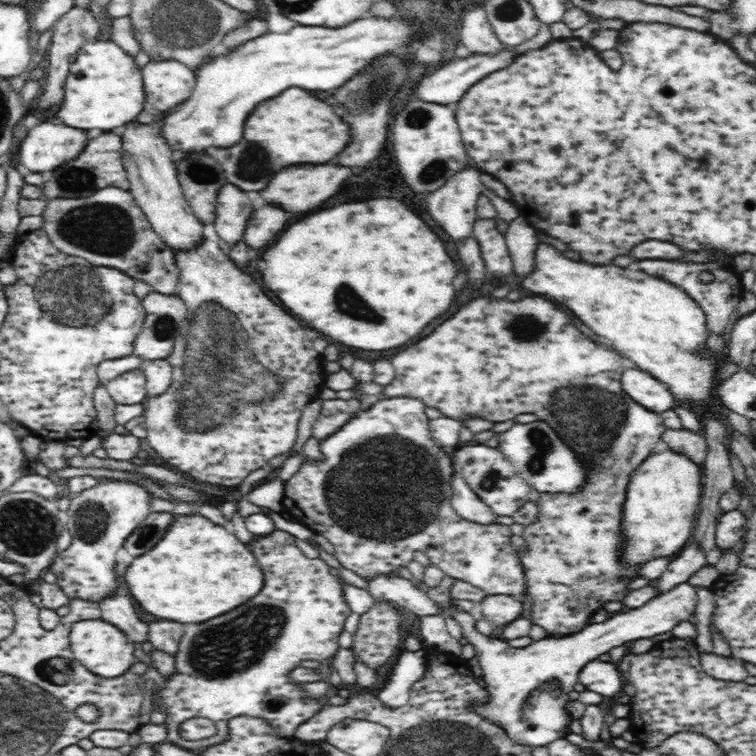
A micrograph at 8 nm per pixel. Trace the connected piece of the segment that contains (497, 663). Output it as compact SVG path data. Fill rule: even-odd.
M447 576L436 588L425 586L417 580L414 585L422 587L426 595L442 607L442 614L446 618L452 617L459 623L462 636L475 647L483 672L482 680L487 684L485 690L490 692L492 702L472 706L474 711L502 725L513 742L529 747L547 746L560 737L568 737L570 716L565 701L574 690L574 684L579 682L580 671L586 664L628 641L642 638L657 640L659 635L665 637L674 626L690 620L697 607L697 587L681 581L648 600L644 606L611 614L612 618L592 624L592 628L584 628L584 632L578 631L574 635L566 635L566 638L546 636L532 641L528 646L514 648L506 640L490 638L478 632L472 615L454 604L456 598L451 595L452 582L452 577Z

